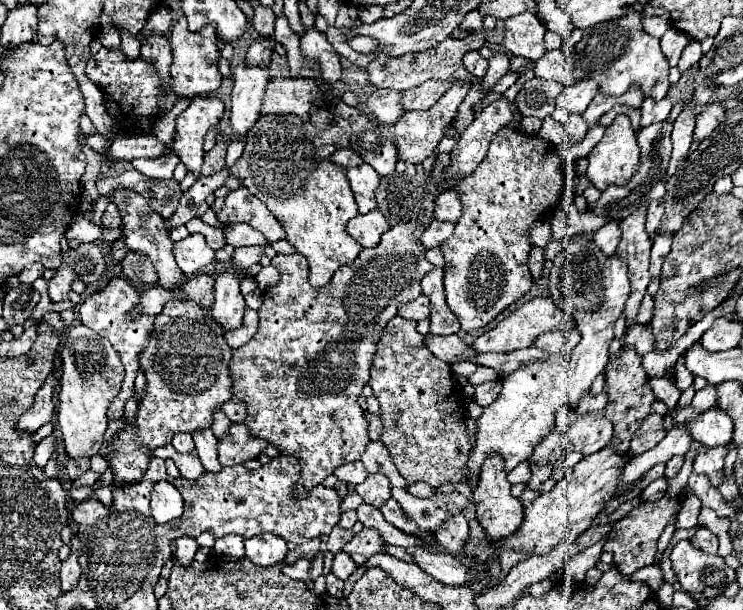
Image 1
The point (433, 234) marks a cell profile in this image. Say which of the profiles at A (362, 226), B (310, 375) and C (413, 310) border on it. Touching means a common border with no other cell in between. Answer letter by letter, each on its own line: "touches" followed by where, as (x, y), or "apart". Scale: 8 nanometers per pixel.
A: apart
B: touches (421, 236)
C: apart

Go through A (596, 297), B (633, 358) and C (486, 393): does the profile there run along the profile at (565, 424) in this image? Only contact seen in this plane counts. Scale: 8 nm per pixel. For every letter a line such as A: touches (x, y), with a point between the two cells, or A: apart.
A: touches (559, 410)
B: touches (611, 425)
C: apart

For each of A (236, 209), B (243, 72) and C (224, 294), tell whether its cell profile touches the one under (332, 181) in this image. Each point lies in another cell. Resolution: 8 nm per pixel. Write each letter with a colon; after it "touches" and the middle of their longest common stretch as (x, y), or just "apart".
A: touches (267, 209)
B: touches (253, 126)
C: apart

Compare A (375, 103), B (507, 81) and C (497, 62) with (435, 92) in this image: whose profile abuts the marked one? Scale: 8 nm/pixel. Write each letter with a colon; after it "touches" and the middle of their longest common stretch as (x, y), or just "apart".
A: touches (400, 101)
B: apart
C: apart

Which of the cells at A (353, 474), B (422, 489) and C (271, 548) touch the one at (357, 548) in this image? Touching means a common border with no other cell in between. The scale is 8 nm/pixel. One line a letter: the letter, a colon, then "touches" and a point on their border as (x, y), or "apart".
A: apart
B: apart
C: apart

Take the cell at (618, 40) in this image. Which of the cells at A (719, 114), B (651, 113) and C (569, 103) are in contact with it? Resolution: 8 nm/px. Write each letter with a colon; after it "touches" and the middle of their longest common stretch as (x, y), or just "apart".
A: apart
B: touches (654, 99)
C: touches (591, 79)

